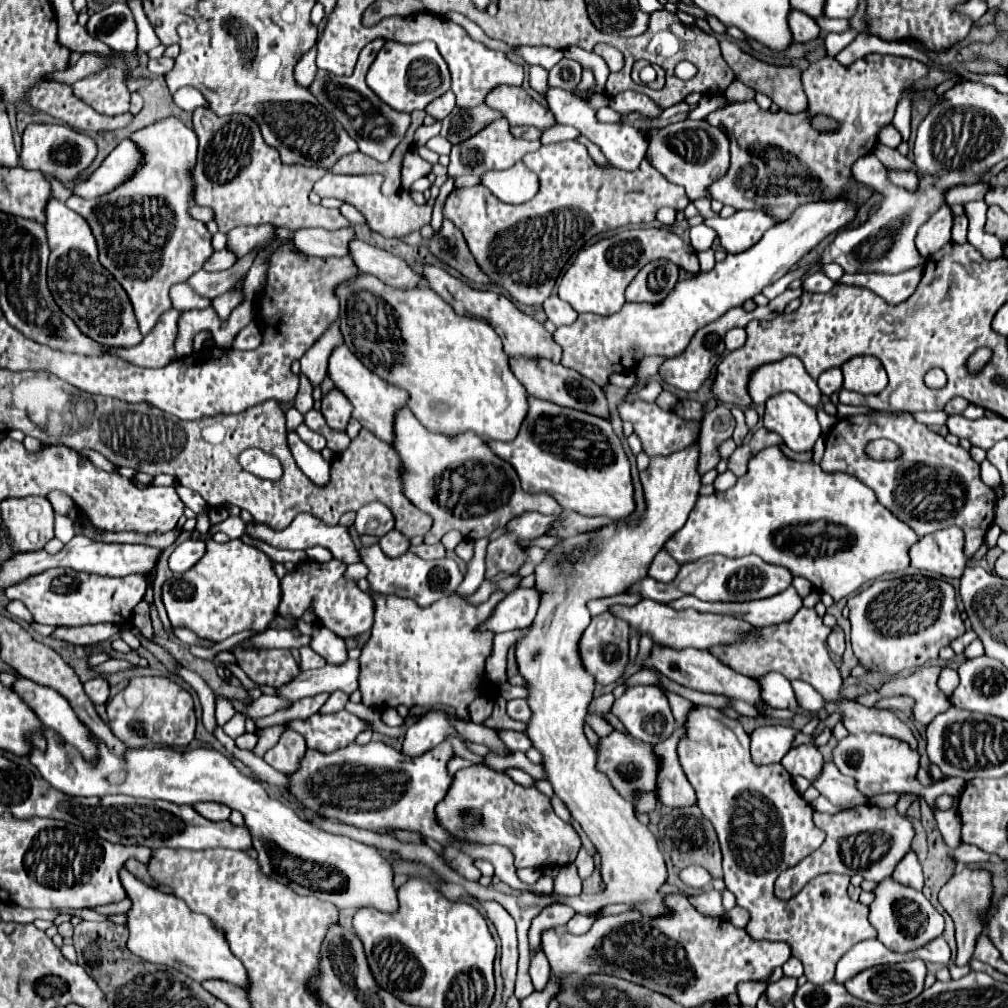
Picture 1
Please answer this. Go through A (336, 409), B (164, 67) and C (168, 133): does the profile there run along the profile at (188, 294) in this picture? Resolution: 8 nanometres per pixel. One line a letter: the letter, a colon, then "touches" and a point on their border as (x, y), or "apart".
A: apart
B: apart
C: touches (169, 292)

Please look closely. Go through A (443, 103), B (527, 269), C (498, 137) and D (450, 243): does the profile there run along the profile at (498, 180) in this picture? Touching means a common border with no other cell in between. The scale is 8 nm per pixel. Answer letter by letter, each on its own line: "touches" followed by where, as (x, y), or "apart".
A: apart
B: touches (511, 202)
C: touches (500, 169)
D: apart

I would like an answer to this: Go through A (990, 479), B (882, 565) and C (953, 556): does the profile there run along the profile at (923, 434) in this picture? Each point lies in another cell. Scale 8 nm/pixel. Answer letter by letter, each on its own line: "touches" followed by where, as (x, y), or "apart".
A: touches (981, 478)
B: touches (874, 494)
C: touches (948, 527)

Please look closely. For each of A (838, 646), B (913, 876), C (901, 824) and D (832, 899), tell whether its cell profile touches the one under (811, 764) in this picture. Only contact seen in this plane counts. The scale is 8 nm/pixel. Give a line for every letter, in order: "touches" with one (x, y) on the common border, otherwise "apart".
A: apart
B: apart
C: apart
D: touches (785, 769)

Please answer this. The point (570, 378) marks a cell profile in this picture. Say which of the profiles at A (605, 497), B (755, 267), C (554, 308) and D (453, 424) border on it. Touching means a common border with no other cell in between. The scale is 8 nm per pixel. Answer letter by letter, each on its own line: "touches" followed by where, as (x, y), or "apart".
A: touches (570, 408)
B: touches (581, 374)
C: apart
D: touches (517, 378)

